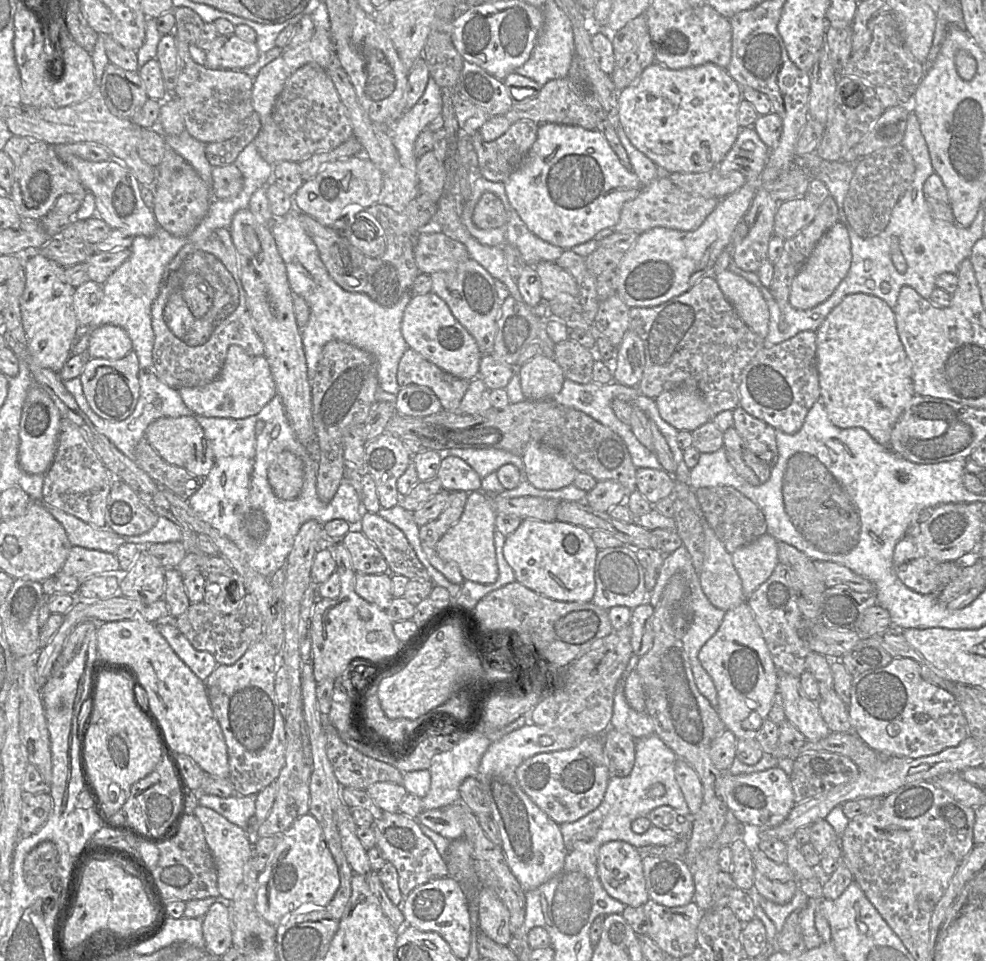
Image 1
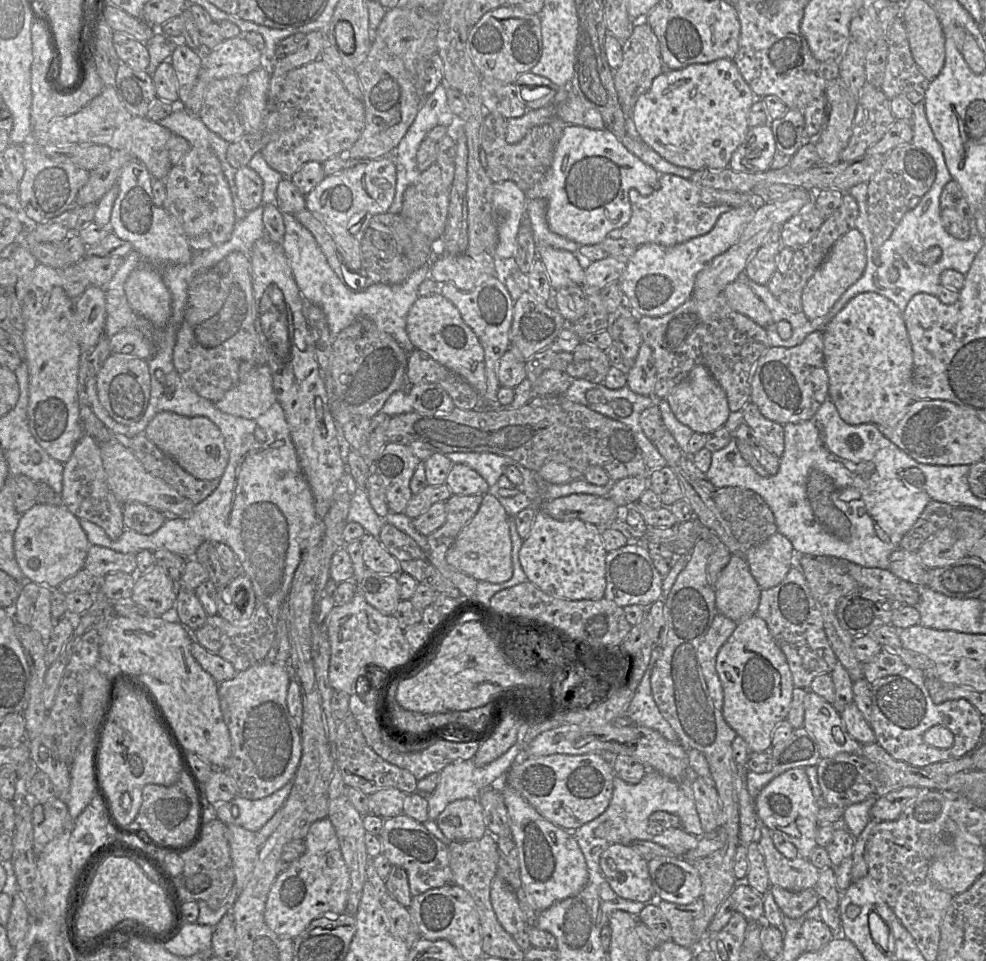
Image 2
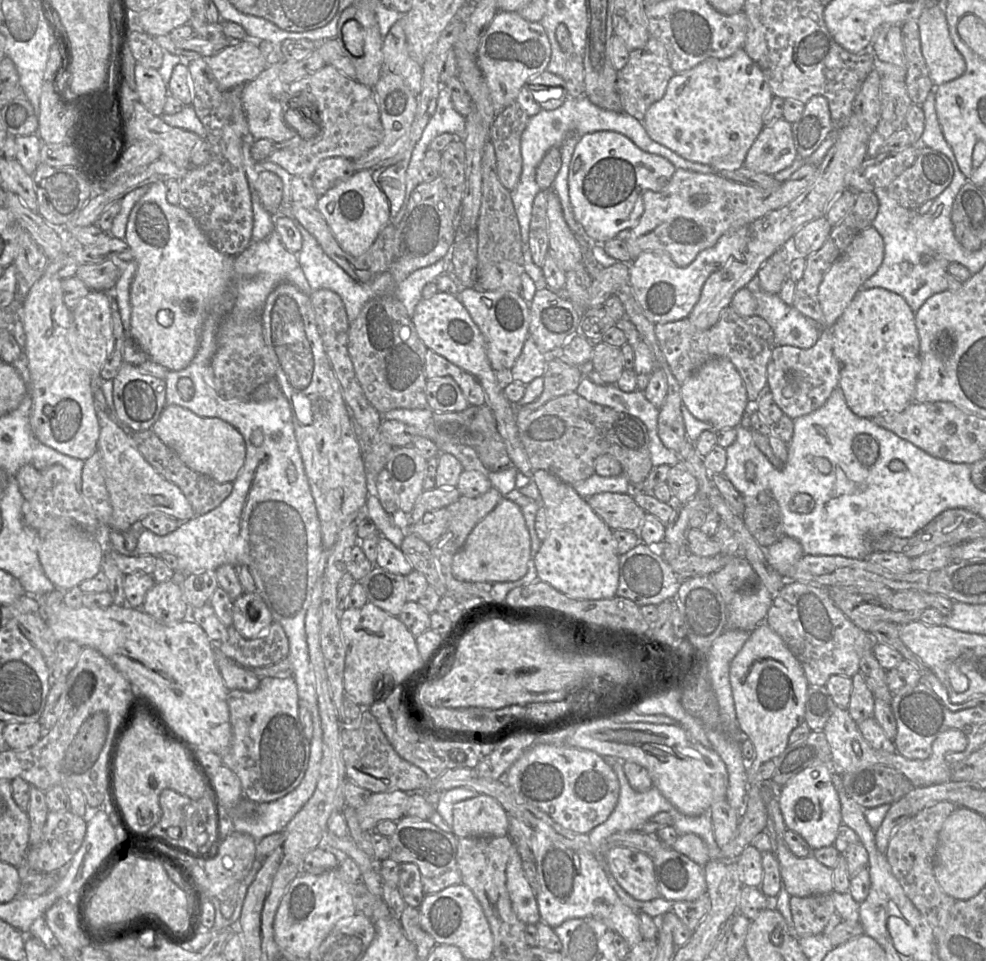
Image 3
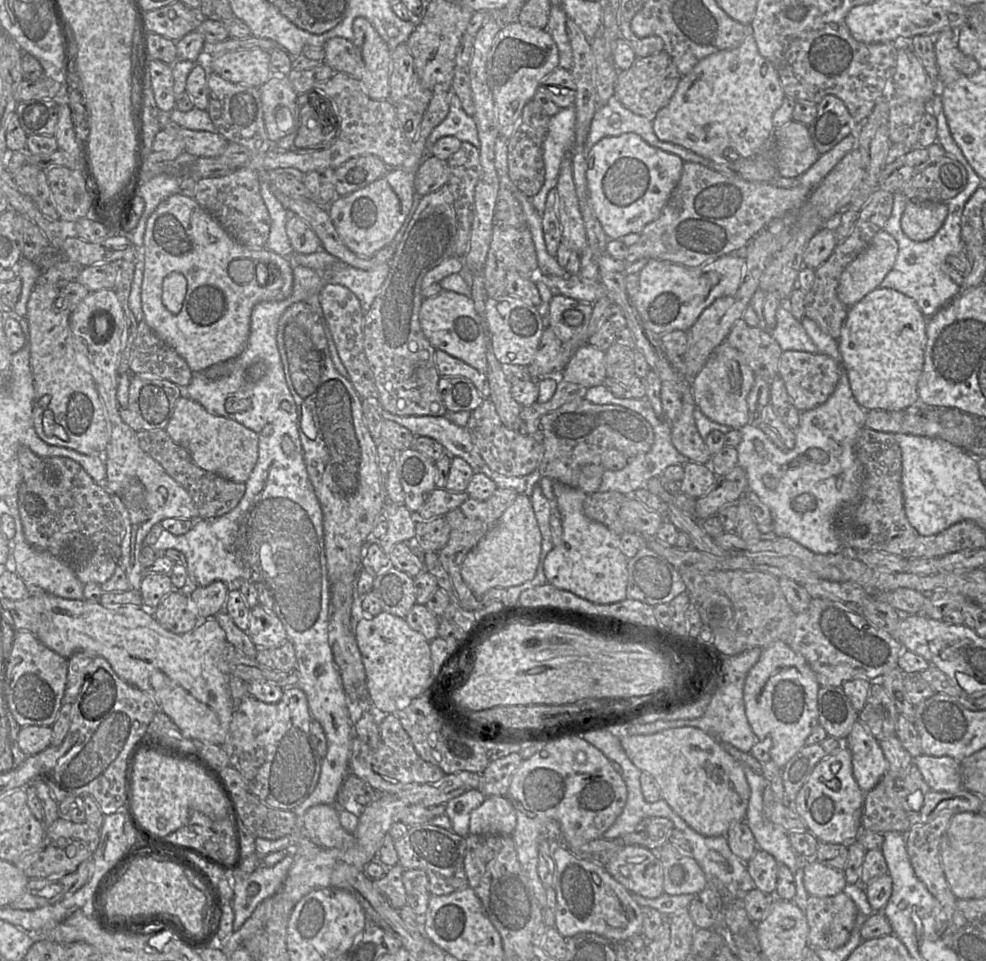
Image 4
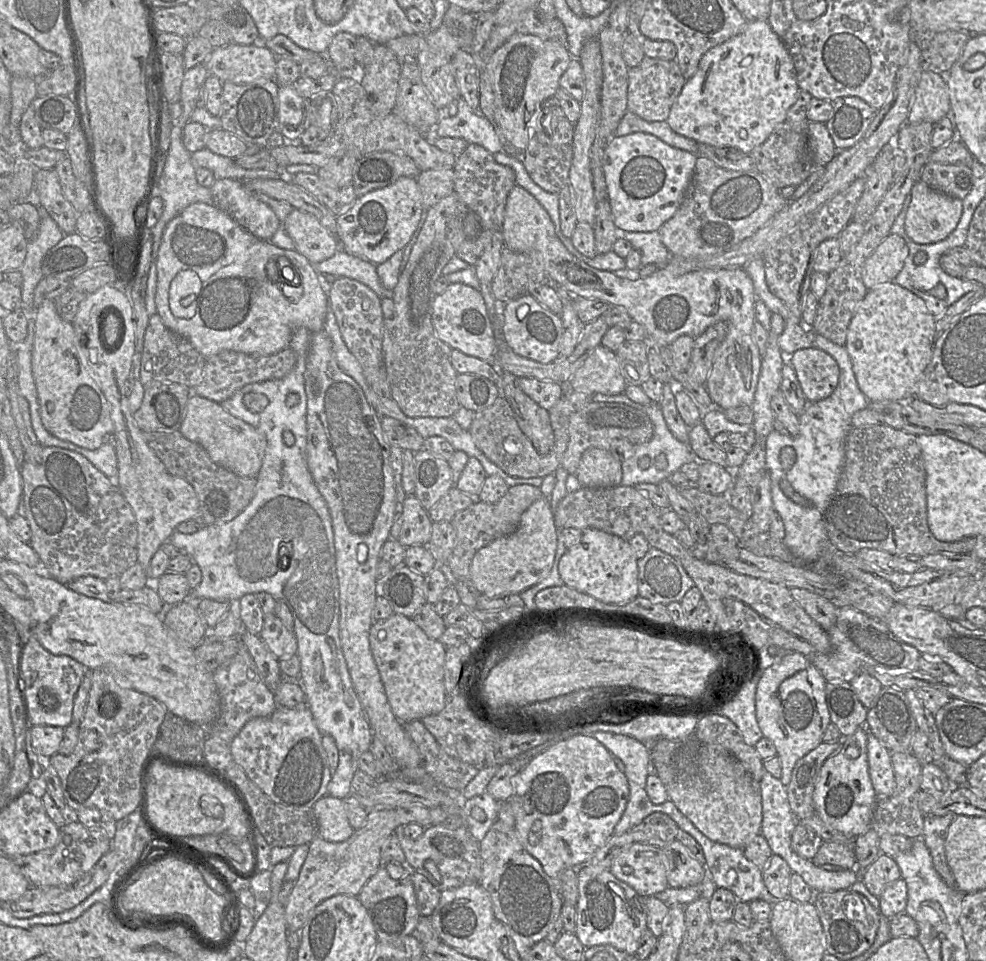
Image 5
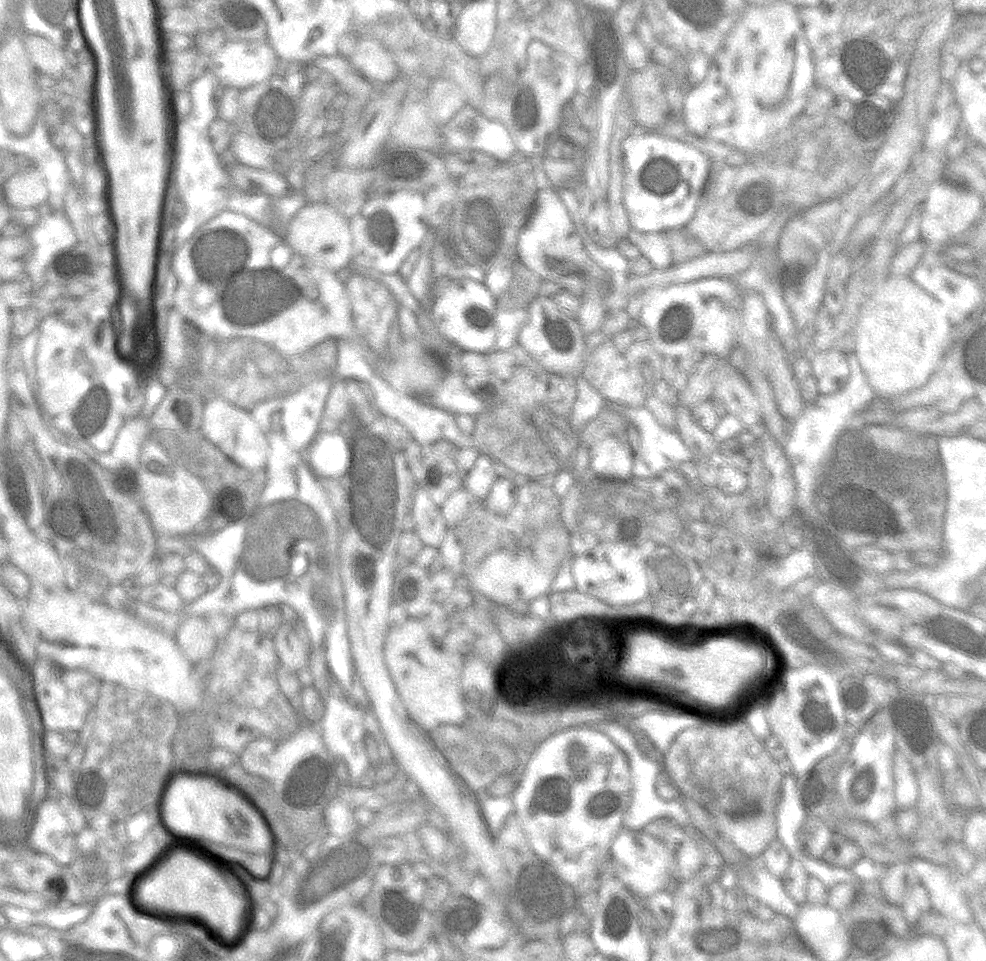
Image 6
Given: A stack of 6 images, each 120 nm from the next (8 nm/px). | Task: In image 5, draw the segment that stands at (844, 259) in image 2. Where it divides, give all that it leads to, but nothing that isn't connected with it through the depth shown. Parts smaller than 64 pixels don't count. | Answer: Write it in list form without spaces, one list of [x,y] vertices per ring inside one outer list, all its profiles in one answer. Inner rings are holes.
[[[891,233],[886,237],[865,262],[862,280],[867,289],[893,282],[908,255],[908,245],[901,236]]]

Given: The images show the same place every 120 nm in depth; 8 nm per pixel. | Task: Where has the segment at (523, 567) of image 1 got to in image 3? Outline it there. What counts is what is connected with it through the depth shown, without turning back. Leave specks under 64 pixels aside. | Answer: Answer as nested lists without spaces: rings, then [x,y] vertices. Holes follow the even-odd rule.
[[[543,470],[531,475],[545,508],[547,537],[534,558],[537,577],[575,600],[602,600],[616,596],[619,555],[611,530],[571,485]]]

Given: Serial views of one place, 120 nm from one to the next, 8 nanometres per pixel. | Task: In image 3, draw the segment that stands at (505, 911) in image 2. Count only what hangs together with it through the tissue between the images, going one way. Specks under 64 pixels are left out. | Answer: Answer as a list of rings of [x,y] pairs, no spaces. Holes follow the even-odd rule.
[[[514,846],[507,865],[506,878],[512,909],[517,918],[526,925],[537,924],[540,921],[540,914],[536,893],[525,877],[521,856]]]

